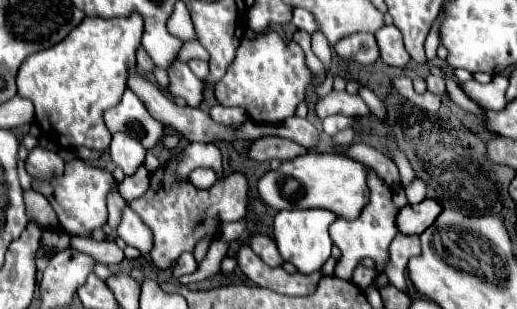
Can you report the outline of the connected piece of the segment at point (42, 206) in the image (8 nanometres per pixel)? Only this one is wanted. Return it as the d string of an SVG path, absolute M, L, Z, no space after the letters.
M25 191L25 203L27 203L29 215L33 215L45 229L53 231L57 227L57 215L43 195L35 191Z

